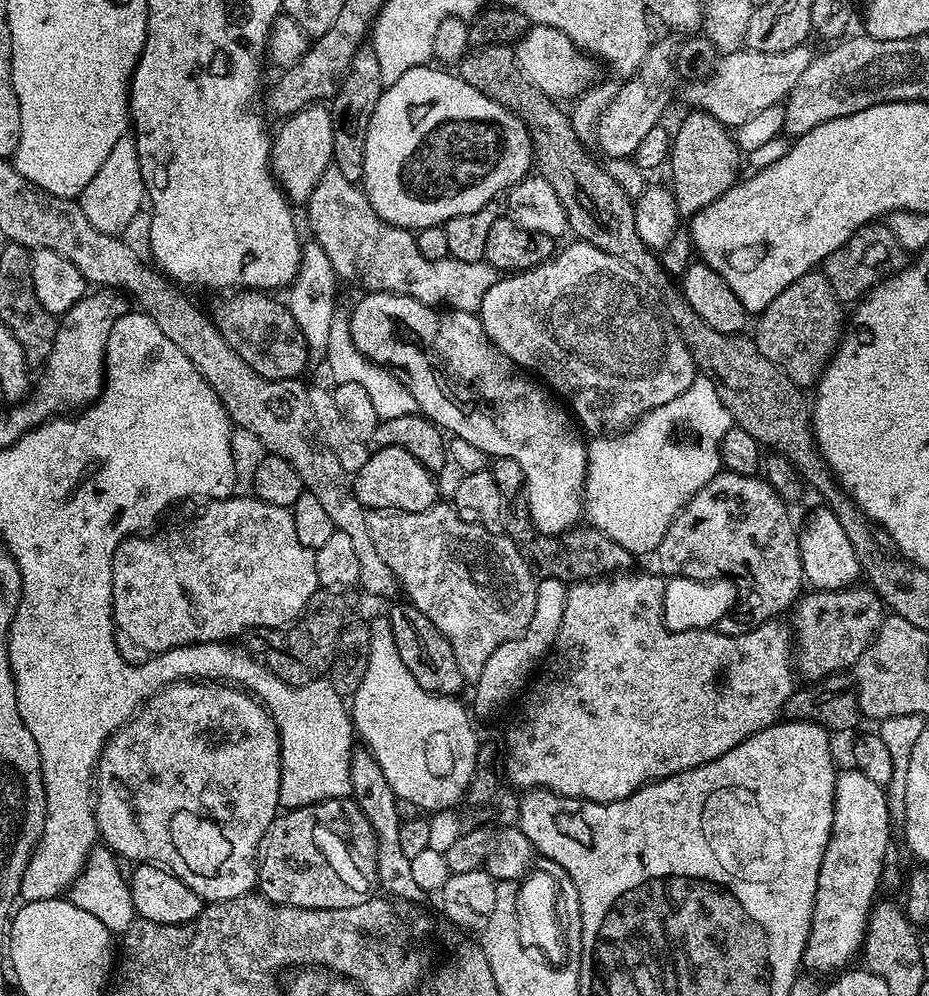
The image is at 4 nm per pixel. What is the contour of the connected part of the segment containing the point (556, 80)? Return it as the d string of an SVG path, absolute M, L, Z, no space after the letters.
M537 24L529 27L528 31L515 41L514 60L526 76L538 86L538 90L542 90L557 102L579 98L594 84L593 61L581 52L580 47L573 40L566 38L562 30L554 30L550 26Z

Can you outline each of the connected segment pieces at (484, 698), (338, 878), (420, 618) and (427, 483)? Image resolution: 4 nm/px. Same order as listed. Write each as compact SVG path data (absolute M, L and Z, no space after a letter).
M559 575L537 579L534 614L530 618L530 626L526 626L526 630L518 638L502 642L502 646L498 646L498 650L490 654L482 670L482 678L474 682L473 688L476 689L472 692L470 708L477 717L492 716L499 708L506 707L511 702L512 695L522 691L524 683L526 688L533 679L532 671L536 668L536 660L543 661L551 653L552 644L558 638L558 626L562 626L562 614L566 611L568 589L569 585Z
M351 798L325 800L322 804L281 811L264 835L258 864L259 895L276 904L289 904L299 908L349 908L366 902L370 898L368 876L360 869L360 864L348 845L348 832L368 831L366 818Z
M396 604L386 612L394 634L394 646L398 646L398 654L402 654L410 674L414 674L422 690L435 692L437 696L456 696L459 688L465 687L466 681L462 670L458 670L458 662L454 658L450 642L436 629L434 622L426 618L426 614L404 604Z
M398 446L376 448L369 455L366 466L351 477L352 490L360 505L365 510L377 512L417 512L434 506L438 503L436 480L429 468Z

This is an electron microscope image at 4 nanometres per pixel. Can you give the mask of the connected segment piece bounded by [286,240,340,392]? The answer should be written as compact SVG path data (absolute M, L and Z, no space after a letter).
M308 240L301 245L299 272L289 285L286 297L288 309L294 315L298 328L302 330L308 346L308 378L311 385L318 390L333 392L336 389L333 370L327 358L328 333L330 324L337 313L336 292L340 286L339 277L316 241Z

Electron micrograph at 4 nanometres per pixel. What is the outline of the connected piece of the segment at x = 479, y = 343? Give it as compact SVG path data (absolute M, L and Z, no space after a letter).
M368 292L357 302L356 309L351 310L350 319L354 344L361 354L392 372L414 396L419 411L437 428L448 434L453 432L455 439L470 442L470 446L478 446L485 457L514 458L522 466L528 496L526 507L537 532L556 536L581 523L584 479L588 476L585 437L578 431L573 417L563 407L560 409L555 404L557 401L527 371L493 346L477 313L441 310L393 292Z

